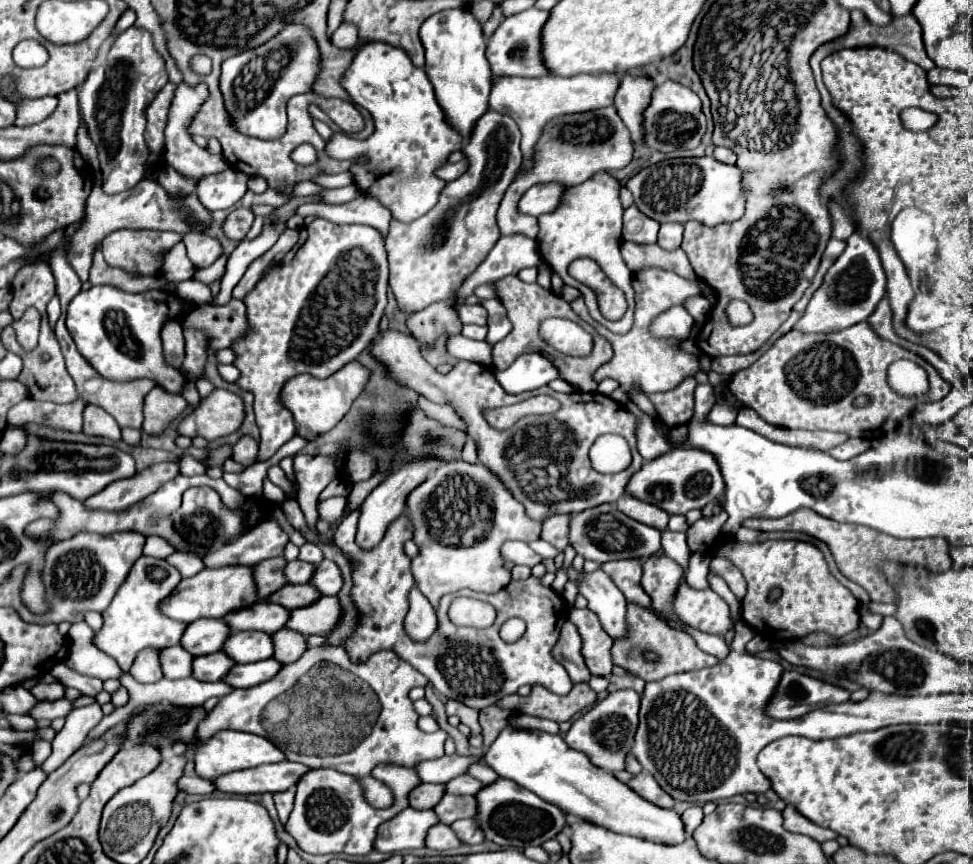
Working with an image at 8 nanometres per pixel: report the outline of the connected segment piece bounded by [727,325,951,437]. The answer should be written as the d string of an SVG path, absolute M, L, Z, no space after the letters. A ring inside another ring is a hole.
M857 325L835 335L801 335L801 331L789 331L751 367L733 373L731 381L727 381L727 389L743 407L753 407L757 415L771 425L791 429L827 429L841 431L849 437L861 437L869 429L879 429L887 417L897 417L899 421L915 407L911 397L897 395L887 383L887 367L897 359L913 359L927 371L929 393L925 399L939 401L951 391L951 385L943 381L937 369L923 357L901 349L895 343L887 343L871 333L871 329ZM819 343L823 343L823 349L817 349ZM857 395L871 395L873 403L867 409L855 409L853 399Z

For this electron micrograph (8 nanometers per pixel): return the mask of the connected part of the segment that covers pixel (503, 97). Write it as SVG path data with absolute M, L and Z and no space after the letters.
M599 73L599 75L573 75L573 77L495 77L489 107L507 113L515 119L521 129L521 151L523 151L523 169L529 171L535 165L535 145L543 133L543 127L561 115L575 115L583 111L595 111L613 105L613 97L619 89L619 75Z

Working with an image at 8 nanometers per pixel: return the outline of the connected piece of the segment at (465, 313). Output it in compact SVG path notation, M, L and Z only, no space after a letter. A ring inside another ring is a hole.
M461 305L459 307L459 319L463 323L485 325L487 323L487 311L483 305Z

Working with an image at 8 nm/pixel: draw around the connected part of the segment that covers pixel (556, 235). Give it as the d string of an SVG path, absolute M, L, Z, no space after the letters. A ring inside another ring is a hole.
M609 173L593 175L591 179L587 179L587 183L581 183L579 187L569 187L569 199L565 199L557 211L539 217L537 247L539 247L543 261L563 279L563 283L580 291L585 299L585 305L589 309L589 315L595 321L599 321L603 327L607 327L609 331L623 335L631 329L635 303L633 303L633 287L631 287L633 275L631 275L631 271L627 271L627 267L623 267L623 257L619 255L621 221L623 221L623 207L619 201L619 189L621 189L621 183L617 179L613 179ZM581 257L593 259L603 269L603 273L625 293L629 309L627 309L625 317L619 321L607 321L597 307L597 297L592 294L592 290L581 285L579 281L575 281L567 273L569 263L575 259L581 259Z

